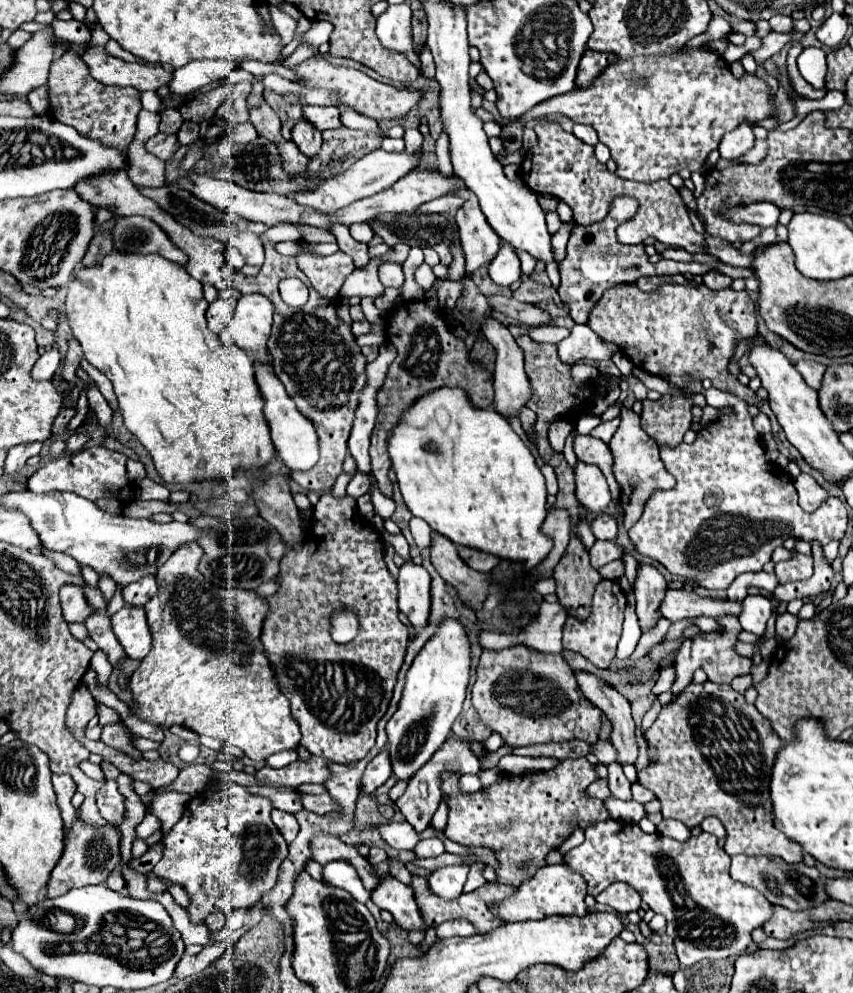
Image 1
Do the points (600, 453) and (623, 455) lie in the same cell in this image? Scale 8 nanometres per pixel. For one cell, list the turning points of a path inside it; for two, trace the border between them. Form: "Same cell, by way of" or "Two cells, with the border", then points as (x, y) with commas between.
Two cells, with the border (607, 443), (613, 458), (612, 472), (614, 473), (614, 478), (616, 478), (616, 480), (619, 483), (619, 486), (621, 487), (621, 496), (619, 500)

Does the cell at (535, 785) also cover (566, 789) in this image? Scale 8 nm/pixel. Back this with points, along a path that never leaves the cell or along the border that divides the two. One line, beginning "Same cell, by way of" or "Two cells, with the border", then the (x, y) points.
Same cell, by way of (551, 784)

